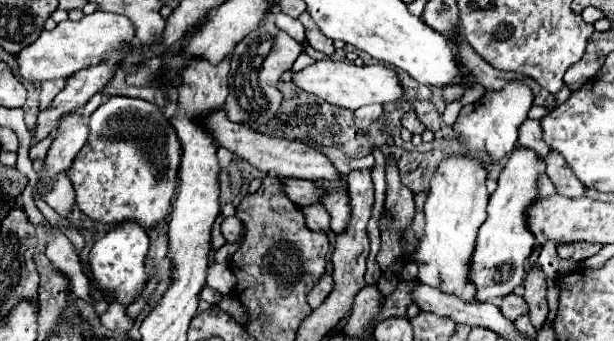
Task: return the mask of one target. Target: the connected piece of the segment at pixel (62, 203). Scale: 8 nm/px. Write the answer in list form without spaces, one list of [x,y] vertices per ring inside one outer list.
[[[66,173],[60,175],[60,179],[56,179],[50,195],[44,197],[44,201],[62,217],[68,217],[74,209],[74,191],[72,185],[66,179]]]

